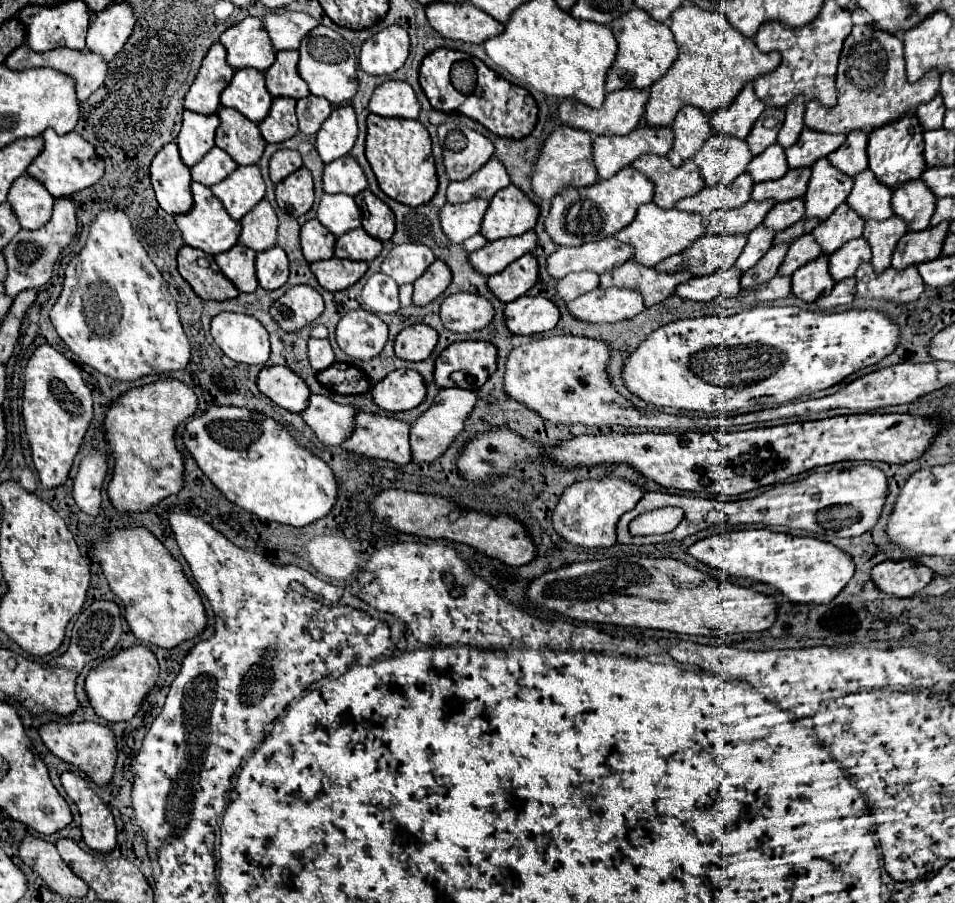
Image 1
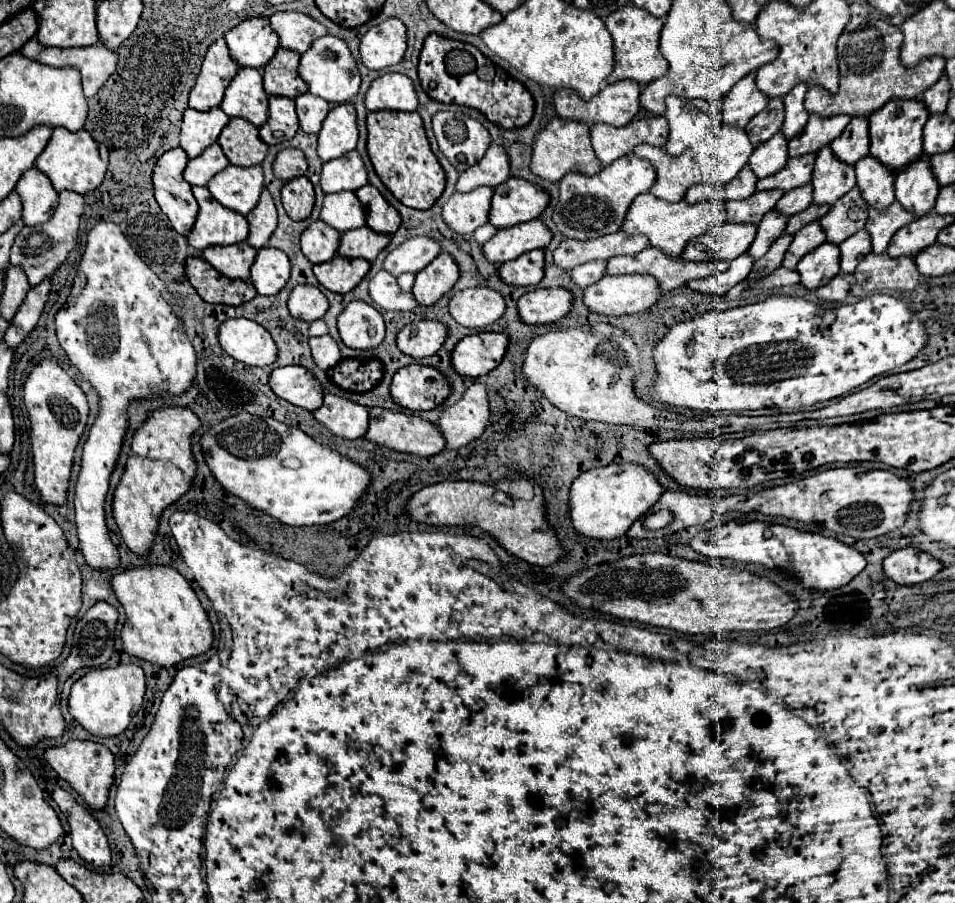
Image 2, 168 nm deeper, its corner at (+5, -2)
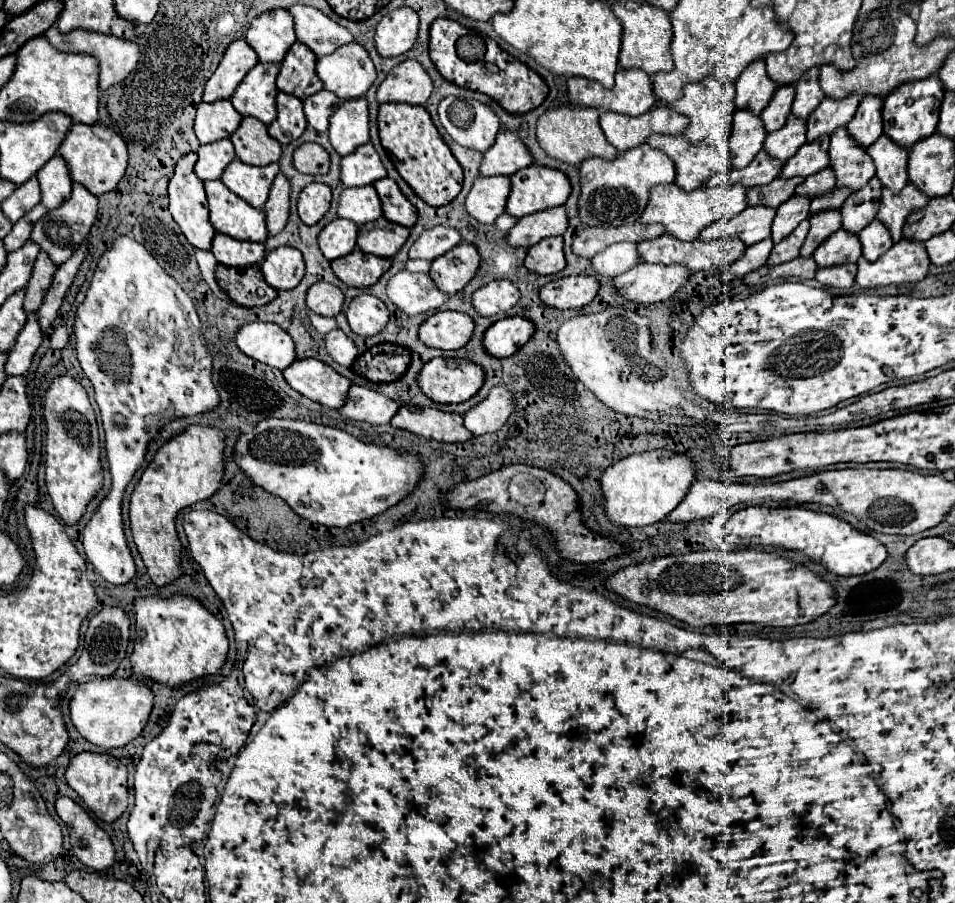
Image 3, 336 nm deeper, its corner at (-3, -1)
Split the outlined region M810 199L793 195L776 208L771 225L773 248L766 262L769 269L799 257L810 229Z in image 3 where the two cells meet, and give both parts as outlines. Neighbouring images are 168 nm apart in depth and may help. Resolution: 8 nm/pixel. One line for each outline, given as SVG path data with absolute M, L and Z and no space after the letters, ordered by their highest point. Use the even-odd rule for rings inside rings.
M793 195L784 204L776 208L771 225L771 241L773 244L781 243L787 238L799 223L810 217L810 199L804 196Z
M805 219L799 223L799 226L797 226L787 238L781 240L781 243L774 244L771 254L766 262L769 269L799 257L800 248L803 246L805 238L807 238L809 229L810 221Z

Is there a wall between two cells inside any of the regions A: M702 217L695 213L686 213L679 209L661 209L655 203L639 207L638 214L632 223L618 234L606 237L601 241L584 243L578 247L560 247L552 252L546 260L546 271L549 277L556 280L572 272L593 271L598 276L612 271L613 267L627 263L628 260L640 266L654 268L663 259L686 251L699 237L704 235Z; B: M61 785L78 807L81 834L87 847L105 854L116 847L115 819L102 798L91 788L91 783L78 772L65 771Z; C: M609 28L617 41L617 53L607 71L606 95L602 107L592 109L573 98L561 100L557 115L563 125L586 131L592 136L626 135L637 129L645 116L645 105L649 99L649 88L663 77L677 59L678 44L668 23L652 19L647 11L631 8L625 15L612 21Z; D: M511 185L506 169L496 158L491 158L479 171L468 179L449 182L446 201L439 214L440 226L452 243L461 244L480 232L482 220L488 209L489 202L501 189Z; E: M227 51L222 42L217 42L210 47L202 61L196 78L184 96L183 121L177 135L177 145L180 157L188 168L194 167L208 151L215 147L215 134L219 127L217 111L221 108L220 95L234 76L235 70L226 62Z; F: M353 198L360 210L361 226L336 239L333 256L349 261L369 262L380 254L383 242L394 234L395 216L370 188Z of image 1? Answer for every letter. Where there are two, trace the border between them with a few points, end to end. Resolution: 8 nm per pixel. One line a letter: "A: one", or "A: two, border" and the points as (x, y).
A: two, border (612, 236), (633, 248), (631, 259)
B: one
C: two, border (648, 88), (619, 88), (607, 92)
D: two, border (488, 202), (483, 198), (472, 198), (465, 202), (447, 203)
E: two, border (185, 110), (193, 110), (202, 114), (216, 114)
F: two, border (361, 225), (371, 236), (378, 238), (382, 242)

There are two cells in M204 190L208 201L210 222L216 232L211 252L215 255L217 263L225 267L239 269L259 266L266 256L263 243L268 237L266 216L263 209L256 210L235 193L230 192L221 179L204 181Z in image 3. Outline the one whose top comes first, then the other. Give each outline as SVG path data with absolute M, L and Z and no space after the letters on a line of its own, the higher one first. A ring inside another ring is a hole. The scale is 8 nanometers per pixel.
M219 180L204 181L210 222L216 233L235 240L264 243L268 237L263 209L256 210Z
M215 233L213 237L211 252L217 263L239 269L259 266L266 256L265 246L261 242L235 240L219 233Z

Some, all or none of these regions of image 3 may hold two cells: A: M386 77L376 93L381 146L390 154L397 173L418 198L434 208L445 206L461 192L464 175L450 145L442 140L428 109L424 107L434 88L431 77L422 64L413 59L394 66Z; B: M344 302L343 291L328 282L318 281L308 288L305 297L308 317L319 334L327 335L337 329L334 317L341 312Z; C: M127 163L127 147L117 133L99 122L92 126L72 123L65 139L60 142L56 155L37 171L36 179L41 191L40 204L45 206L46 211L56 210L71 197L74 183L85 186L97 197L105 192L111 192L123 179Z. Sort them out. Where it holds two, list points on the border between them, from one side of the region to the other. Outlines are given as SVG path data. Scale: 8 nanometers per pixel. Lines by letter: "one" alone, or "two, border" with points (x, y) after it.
A: two, border (379, 105), (385, 102), (403, 102), (423, 106)
B: two, border (308, 311), (321, 315), (333, 317)
C: two, border (56, 155), (64, 162), (69, 178), (73, 183)

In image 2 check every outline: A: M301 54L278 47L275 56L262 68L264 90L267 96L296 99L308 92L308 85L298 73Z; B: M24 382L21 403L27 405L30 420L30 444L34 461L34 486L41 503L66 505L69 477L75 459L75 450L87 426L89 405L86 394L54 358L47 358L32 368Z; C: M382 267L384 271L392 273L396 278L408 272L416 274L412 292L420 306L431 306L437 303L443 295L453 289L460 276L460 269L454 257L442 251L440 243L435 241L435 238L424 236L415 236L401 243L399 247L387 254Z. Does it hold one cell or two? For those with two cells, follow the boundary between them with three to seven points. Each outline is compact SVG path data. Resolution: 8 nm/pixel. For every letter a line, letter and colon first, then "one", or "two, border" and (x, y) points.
A: one
B: one
C: two, border (442, 251), (429, 262), (416, 274)

